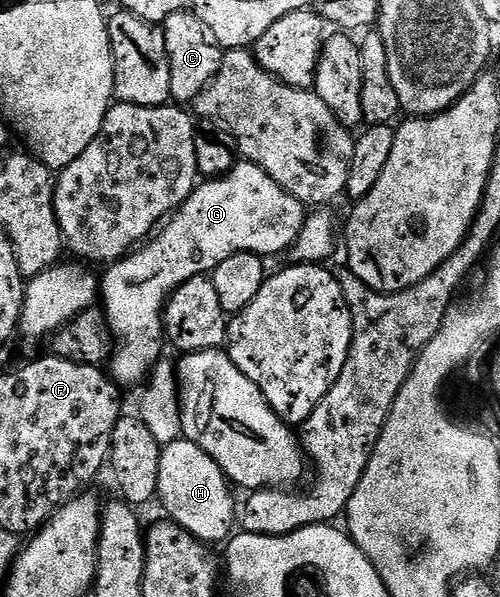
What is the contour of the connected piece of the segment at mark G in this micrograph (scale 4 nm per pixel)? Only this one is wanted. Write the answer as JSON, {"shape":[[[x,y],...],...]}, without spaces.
{"shape":[[[237,162],[224,176],[197,183],[186,202],[172,213],[167,223],[143,247],[117,260],[107,269],[109,272],[102,276],[102,307],[108,318],[108,331],[114,341],[110,352],[111,379],[120,386],[139,385],[161,363],[160,351],[166,348],[164,306],[174,289],[195,276],[208,276],[218,265],[226,262],[226,258],[239,252],[253,252],[261,258],[276,256],[279,252],[287,253],[302,230],[305,215],[305,205],[282,190],[282,186],[278,186],[278,182],[274,182],[274,178],[270,178],[270,174],[266,174],[266,170],[257,164]]]}

